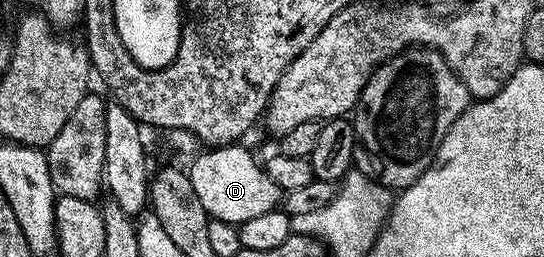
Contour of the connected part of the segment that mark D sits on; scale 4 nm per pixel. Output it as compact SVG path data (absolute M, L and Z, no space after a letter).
M240 143L212 147L198 153L187 173L194 185L206 215L214 221L240 226L264 213L276 209L283 200L283 191L269 176L264 167Z

